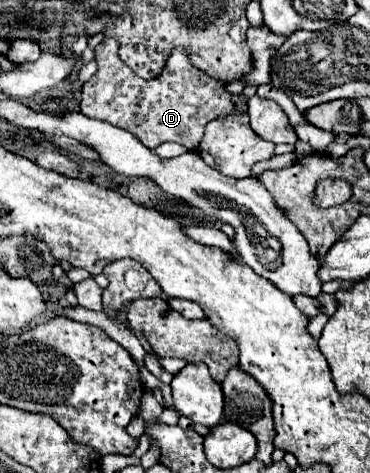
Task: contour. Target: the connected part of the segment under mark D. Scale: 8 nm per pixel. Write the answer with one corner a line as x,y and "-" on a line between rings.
105,38
97,44
95,58
99,70
83,86
81,112
135,134
151,150
163,142
177,142
187,150
197,150
205,124
221,116
247,112
247,98
243,94
229,94
225,80
215,80
195,68
185,48
175,50
163,72
151,80
139,78
123,64
115,38

